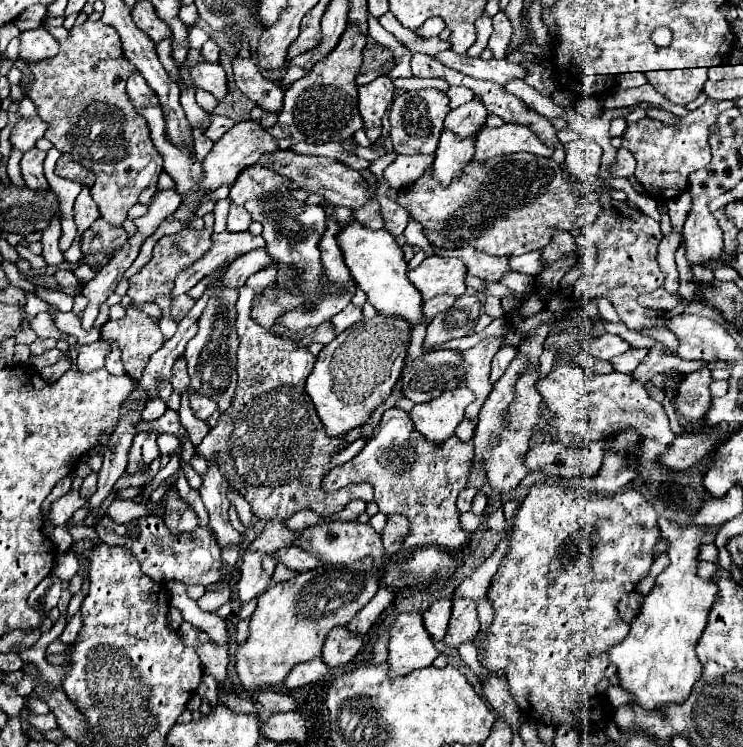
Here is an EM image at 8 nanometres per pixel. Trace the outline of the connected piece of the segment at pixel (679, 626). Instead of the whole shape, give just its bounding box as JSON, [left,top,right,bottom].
[609,519,717,709]

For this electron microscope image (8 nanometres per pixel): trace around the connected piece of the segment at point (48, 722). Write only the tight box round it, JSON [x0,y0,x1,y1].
[27,711,57,731]

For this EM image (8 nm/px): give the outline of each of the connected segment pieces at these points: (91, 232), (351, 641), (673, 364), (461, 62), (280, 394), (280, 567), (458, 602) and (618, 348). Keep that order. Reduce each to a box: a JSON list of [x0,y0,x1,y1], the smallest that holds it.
[[81,219,127,257],[321,627,363,667],[631,345,716,383],[435,49,527,85],[197,267,373,521],[267,551,297,584],[443,595,479,649],[579,333,631,361]]

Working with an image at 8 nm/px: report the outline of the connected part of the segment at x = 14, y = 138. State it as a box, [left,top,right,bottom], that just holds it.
[11,117,47,153]

